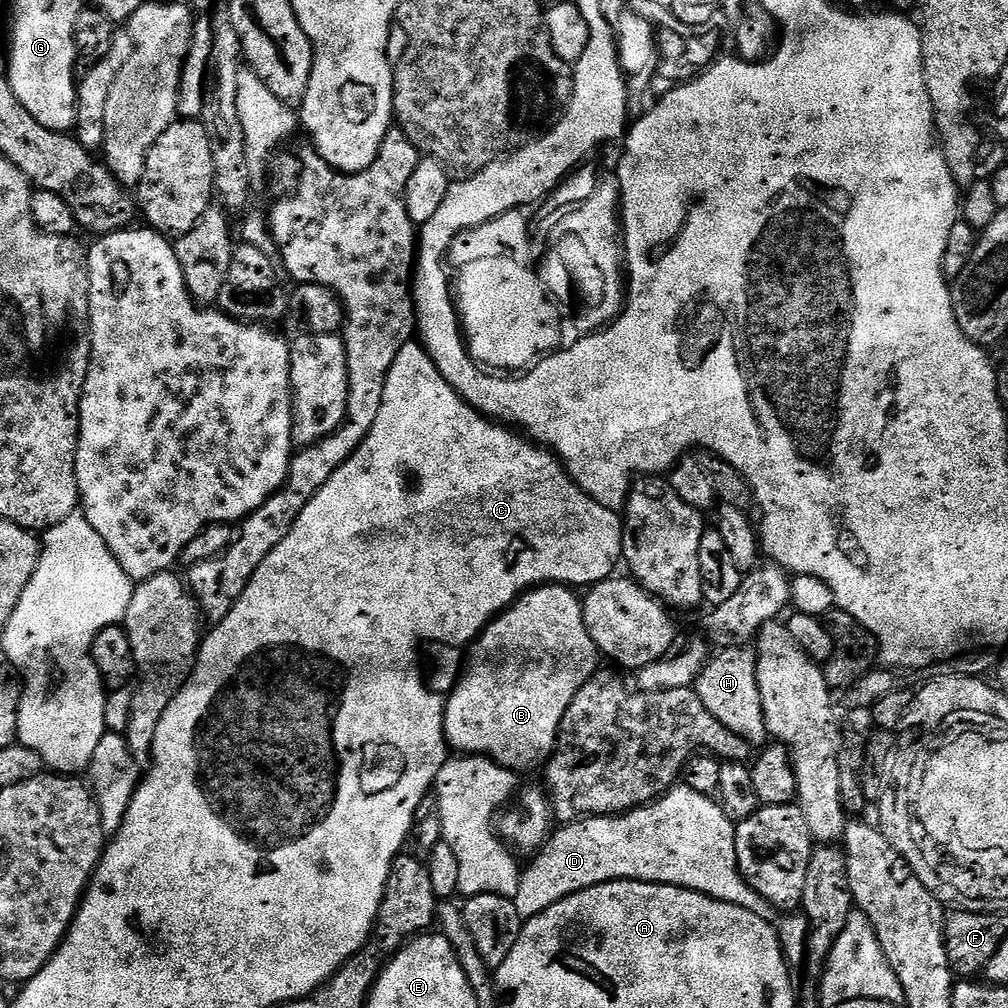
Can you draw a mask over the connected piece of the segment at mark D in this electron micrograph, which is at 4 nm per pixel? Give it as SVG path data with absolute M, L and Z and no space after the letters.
M677 786L670 791L664 793L658 800L652 801L650 804L645 804L642 808L634 808L630 812L625 812L619 816L589 816L582 820L565 823L563 826L557 827L549 836L544 844L544 847L539 852L531 857L532 865L523 869L520 877L520 885L518 886L518 894L515 896L515 902L518 906L518 914L521 921L529 920L532 916L542 914L550 906L554 906L562 898L566 898L575 892L586 890L590 886L598 886L605 884L611 880L641 880L647 884L673 884L679 888L689 888L695 892L701 892L707 896L712 896L716 900L721 900L727 904L737 904L746 910L750 910L754 914L758 914L764 920L772 920L774 916L774 909L772 904L766 898L759 896L749 884L744 880L744 875L740 872L740 867L736 861L736 824L733 817L729 816L724 811L723 807L713 797L703 796L698 794L694 789L687 786Z

